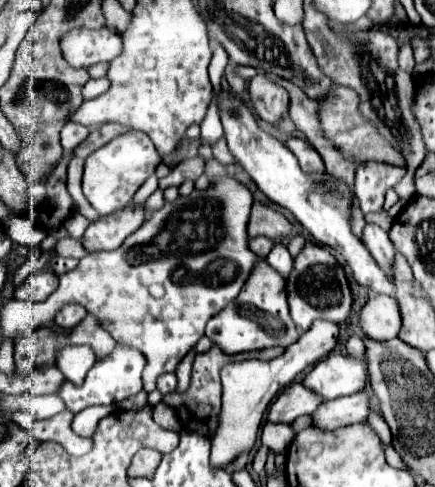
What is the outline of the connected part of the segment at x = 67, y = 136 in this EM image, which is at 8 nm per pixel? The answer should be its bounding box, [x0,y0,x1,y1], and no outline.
[62,121,88,151]

